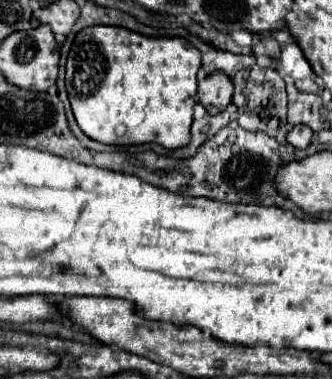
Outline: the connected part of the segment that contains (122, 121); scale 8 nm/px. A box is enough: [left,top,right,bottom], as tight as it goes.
[67,25,201,149]

